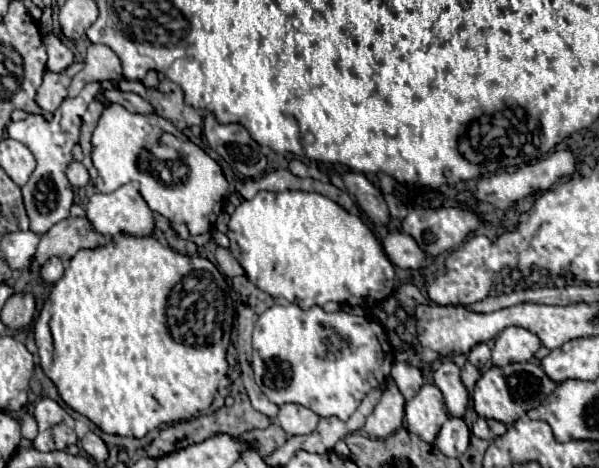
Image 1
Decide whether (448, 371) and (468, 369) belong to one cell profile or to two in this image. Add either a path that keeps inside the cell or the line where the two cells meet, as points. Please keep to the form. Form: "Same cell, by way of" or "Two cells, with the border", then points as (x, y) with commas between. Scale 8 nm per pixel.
Two cells, with the border (460, 369), (461, 380), (463, 381), (465, 388), (468, 390), (468, 393), (471, 394)

